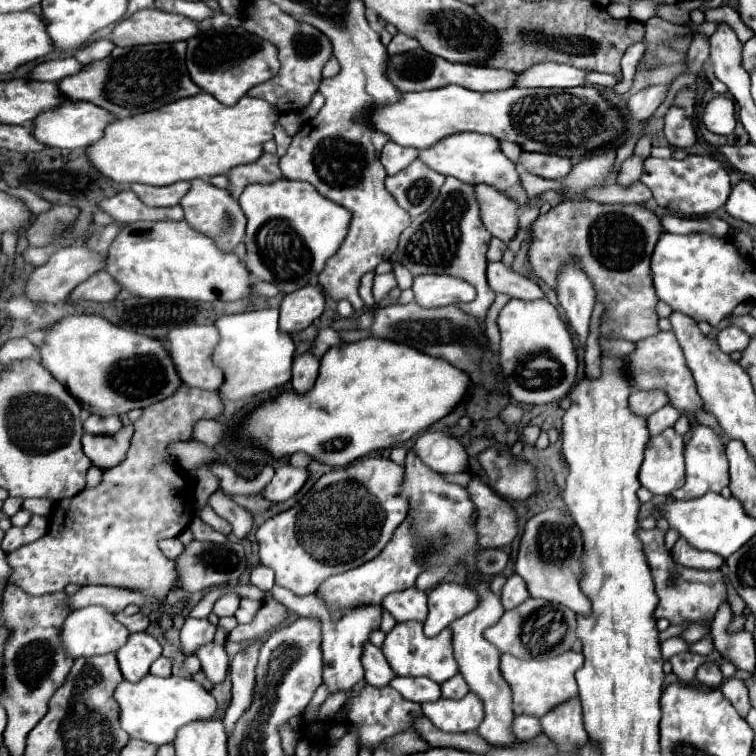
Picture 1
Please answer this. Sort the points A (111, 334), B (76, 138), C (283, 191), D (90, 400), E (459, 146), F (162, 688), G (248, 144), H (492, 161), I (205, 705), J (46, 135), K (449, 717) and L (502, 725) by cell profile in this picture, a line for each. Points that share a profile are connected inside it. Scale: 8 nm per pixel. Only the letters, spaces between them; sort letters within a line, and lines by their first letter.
A D
B J
C
E H
F I
G
K
L

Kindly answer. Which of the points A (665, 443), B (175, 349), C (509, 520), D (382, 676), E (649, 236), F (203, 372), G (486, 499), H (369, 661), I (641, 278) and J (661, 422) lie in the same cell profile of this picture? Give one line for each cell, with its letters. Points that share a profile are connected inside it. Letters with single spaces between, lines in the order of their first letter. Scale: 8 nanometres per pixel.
A
B F
C G
D H
E I
J

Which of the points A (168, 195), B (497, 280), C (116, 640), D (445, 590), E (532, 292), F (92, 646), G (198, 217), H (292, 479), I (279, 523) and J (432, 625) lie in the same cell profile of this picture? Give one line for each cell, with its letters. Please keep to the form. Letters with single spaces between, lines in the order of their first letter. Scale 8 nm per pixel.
A
B E
C F
D J
G
H
I

